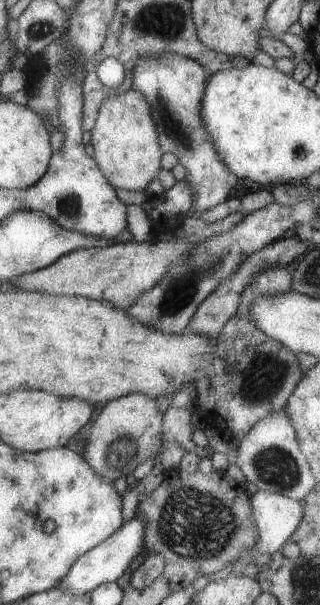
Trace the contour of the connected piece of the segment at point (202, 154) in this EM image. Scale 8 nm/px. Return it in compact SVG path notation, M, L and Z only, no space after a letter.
M165 52L157 58L143 58L133 68L132 88L147 102L161 153L173 154L185 169L184 179L193 194L192 208L197 212L205 212L229 199L229 191L240 180L221 164L199 116L205 84L205 70L193 60L173 52Z

